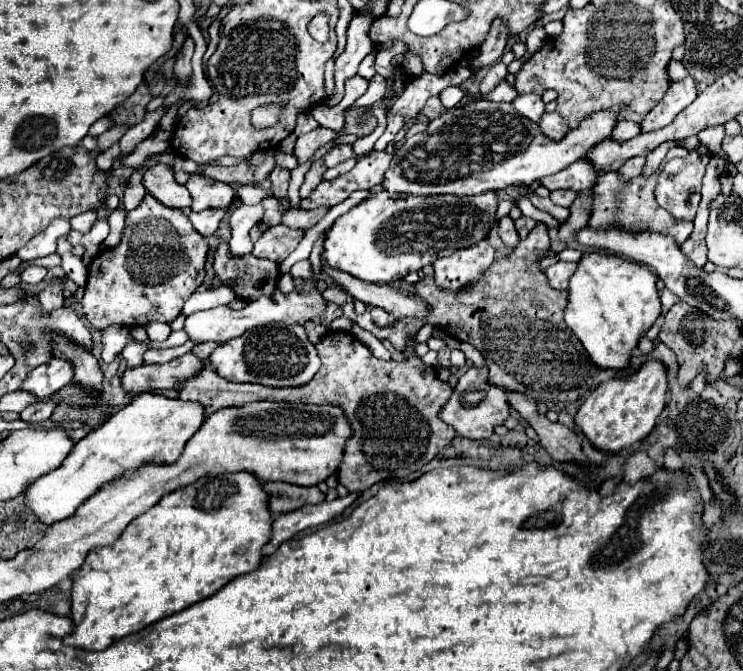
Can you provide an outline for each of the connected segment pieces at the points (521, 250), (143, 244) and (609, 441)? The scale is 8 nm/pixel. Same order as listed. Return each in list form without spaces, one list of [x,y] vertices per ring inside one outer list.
[[[536,224],[536,228],[518,242],[518,246],[504,258],[494,260],[492,266],[474,282],[474,286],[464,286],[462,290],[438,290],[434,276],[424,276],[416,284],[416,294],[432,308],[426,318],[426,324],[442,328],[452,338],[472,344],[484,358],[490,368],[488,380],[502,390],[514,390],[526,394],[530,400],[540,402],[576,402],[584,392],[590,392],[594,386],[594,374],[598,366],[592,364],[582,344],[572,336],[564,324],[564,308],[568,304],[568,292],[552,290],[546,284],[544,272],[538,268],[538,262],[548,254],[550,238],[548,226]]]
[[[146,194],[142,204],[136,210],[126,214],[124,238],[120,246],[112,250],[100,250],[100,254],[88,266],[88,284],[82,298],[84,316],[98,330],[104,330],[112,324],[126,326],[126,328],[146,326],[150,322],[170,324],[182,312],[186,298],[200,288],[206,276],[204,270],[206,256],[208,256],[208,240],[200,236],[194,230],[194,226],[190,226],[188,216],[182,210],[162,206],[158,200]]]
[[[650,360],[628,378],[614,378],[600,384],[578,408],[574,424],[596,450],[618,452],[630,448],[634,442],[644,440],[654,430],[656,420],[664,410],[666,392],[666,368],[658,360]]]

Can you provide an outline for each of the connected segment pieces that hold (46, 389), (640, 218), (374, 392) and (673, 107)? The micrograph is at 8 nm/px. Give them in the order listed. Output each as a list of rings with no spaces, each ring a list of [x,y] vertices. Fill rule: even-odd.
[[[52,358],[50,362],[34,368],[26,380],[22,382],[20,390],[36,396],[36,398],[48,398],[68,386],[72,382],[74,368],[70,362],[64,362],[60,358]]]
[[[616,172],[604,174],[598,178],[596,188],[594,188],[594,210],[592,218],[588,220],[590,226],[606,226],[608,222],[624,226],[628,230],[636,228],[652,228],[664,234],[670,234],[678,244],[682,244],[690,232],[692,232],[692,222],[682,222],[672,218],[666,210],[662,210],[654,198],[654,186],[657,184],[658,174],[653,174],[650,178],[636,178],[628,184],[622,184]]]
[[[330,332],[322,342],[316,344],[316,350],[320,354],[322,366],[316,372],[316,376],[300,386],[300,388],[270,388],[262,384],[236,384],[228,382],[226,378],[218,376],[210,366],[204,368],[198,376],[194,376],[190,382],[184,384],[180,390],[182,400],[200,402],[206,410],[206,416],[220,408],[228,406],[246,406],[248,402],[258,400],[274,400],[274,402],[306,402],[306,404],[334,404],[340,406],[350,422],[352,436],[350,442],[346,442],[342,464],[338,466],[338,482],[346,486],[350,492],[364,492],[370,486],[390,480],[390,478],[404,478],[408,474],[414,474],[424,464],[428,464],[434,456],[438,456],[452,440],[454,440],[454,428],[444,424],[440,418],[442,406],[450,400],[452,388],[448,382],[438,380],[436,370],[432,366],[426,366],[416,354],[414,344],[408,344],[404,350],[406,362],[384,362],[370,354],[370,350],[356,340],[348,332]]]
[[[686,76],[680,82],[672,82],[666,96],[642,120],[640,124],[642,132],[652,132],[668,126],[688,104],[694,102],[694,98],[696,98],[696,86],[690,76]]]

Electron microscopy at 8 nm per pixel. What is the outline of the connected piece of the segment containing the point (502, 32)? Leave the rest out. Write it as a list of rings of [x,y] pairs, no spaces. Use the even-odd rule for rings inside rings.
[[[492,22],[490,34],[486,36],[484,44],[480,46],[480,56],[476,58],[476,66],[472,68],[472,72],[498,62],[498,58],[504,54],[504,48],[508,44],[508,36],[510,36],[510,30],[506,30],[502,26],[502,22]]]

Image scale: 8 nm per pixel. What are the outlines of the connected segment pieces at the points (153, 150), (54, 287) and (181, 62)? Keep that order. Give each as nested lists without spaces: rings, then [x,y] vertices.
[[[159,129],[154,135],[142,141],[133,153],[123,160],[120,167],[134,169],[148,156],[162,153],[170,147],[173,132]]]
[[[54,280],[54,282],[50,282],[46,288],[42,288],[42,290],[38,290],[36,292],[36,298],[38,298],[38,302],[42,304],[42,310],[48,314],[48,312],[52,312],[52,310],[56,310],[56,308],[62,308],[64,306],[64,294],[62,294],[62,282],[60,280]]]
[[[188,36],[182,44],[182,48],[176,54],[176,62],[174,62],[174,74],[178,80],[186,82],[188,76],[192,74],[192,66],[190,66],[190,58],[194,54],[194,40]]]

